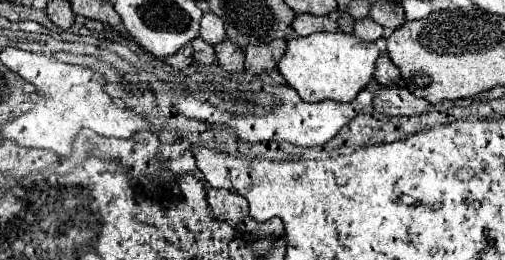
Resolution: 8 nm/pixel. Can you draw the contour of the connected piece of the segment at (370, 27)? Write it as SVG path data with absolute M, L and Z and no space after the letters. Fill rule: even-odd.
M365 17L361 21L355 21L355 31L353 33L363 41L377 41L379 37L383 37L383 27L377 25L371 17Z

